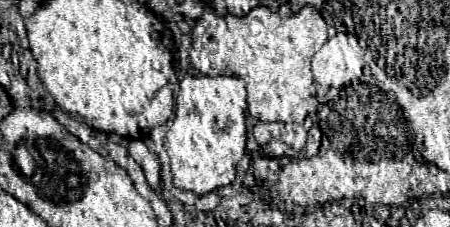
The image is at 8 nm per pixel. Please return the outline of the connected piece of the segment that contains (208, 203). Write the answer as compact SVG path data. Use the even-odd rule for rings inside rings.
M204 193L204 195L200 195L200 197L196 197L194 199L194 205L198 207L198 209L202 209L202 211L212 211L214 207L216 207L216 193Z

